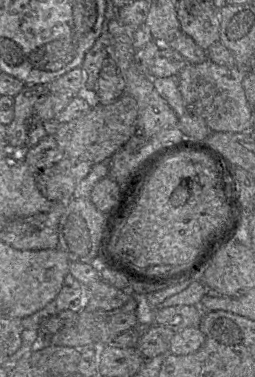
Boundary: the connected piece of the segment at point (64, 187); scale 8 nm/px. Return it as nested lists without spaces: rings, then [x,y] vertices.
[[[50,167],[34,174],[37,186],[49,202],[65,203],[73,198],[78,182],[57,167]]]

